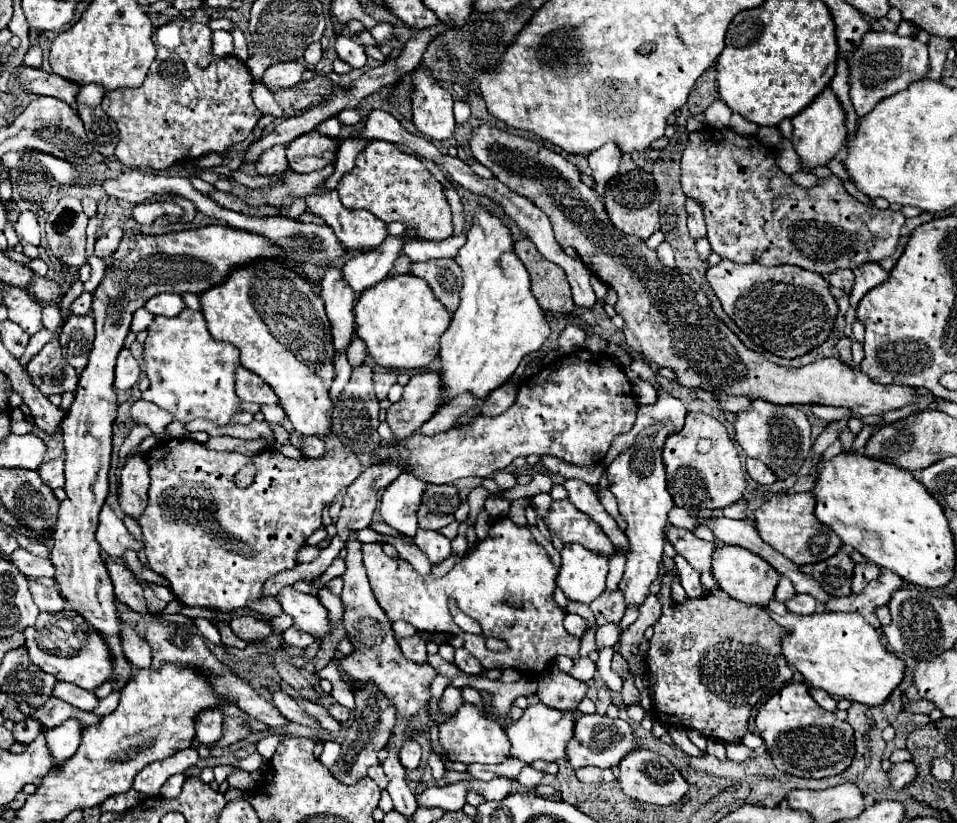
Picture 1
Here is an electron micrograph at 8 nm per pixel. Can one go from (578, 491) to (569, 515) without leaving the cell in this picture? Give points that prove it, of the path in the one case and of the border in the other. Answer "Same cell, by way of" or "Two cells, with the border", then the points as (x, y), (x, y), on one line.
Two cells, with the border (569, 497), (569, 500), (581, 512), (588, 514), (603, 528), (603, 532), (611, 539), (614, 549)

